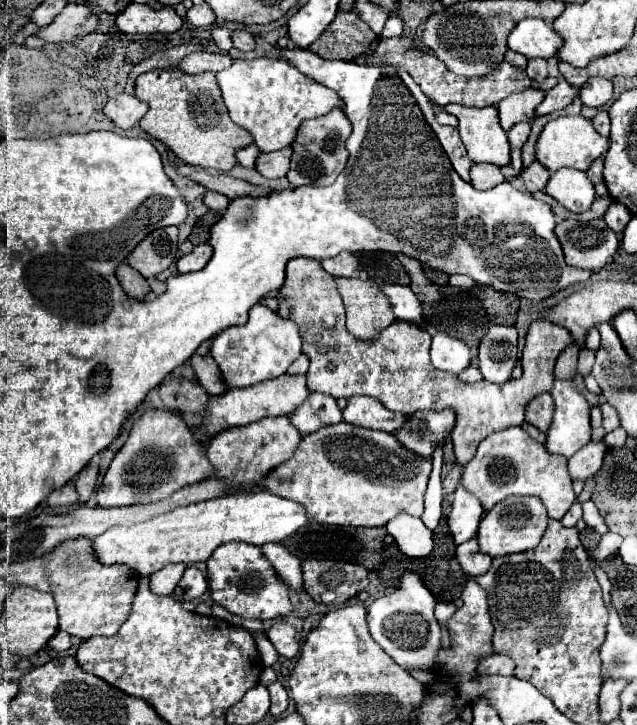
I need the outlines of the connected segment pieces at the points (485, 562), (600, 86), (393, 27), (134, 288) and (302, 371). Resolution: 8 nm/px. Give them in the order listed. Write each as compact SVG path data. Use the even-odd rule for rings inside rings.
M470 539L470 541L462 543L456 549L456 559L458 559L458 563L460 563L460 567L462 567L466 577L484 575L490 569L490 563L492 563L492 559L488 555L478 551L476 539Z
M594 77L580 87L580 99L588 107L602 107L612 99L612 81Z
M390 17L384 25L384 31L382 31L382 37L400 37L404 33L404 21L402 17Z
M120 263L120 265L118 265L116 277L118 277L122 289L126 291L126 295L132 297L132 299L144 297L144 295L150 291L148 281L146 281L138 271L134 271L128 263Z
M302 353L290 367L288 367L288 375L306 375L308 371L308 357Z

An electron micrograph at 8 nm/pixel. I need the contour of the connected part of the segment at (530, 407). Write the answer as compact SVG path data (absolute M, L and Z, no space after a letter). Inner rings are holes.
M542 393L526 405L526 423L534 425L542 433L546 433L552 423L552 411L554 411L554 401L552 401L550 393Z

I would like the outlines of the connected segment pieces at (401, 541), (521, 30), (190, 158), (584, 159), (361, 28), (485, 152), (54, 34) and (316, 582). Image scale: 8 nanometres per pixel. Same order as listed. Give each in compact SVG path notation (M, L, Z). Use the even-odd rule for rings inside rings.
M398 513L390 523L386 523L386 529L396 539L400 551L408 557L426 557L432 551L432 531L422 523L422 519Z
M524 19L508 35L508 47L528 59L556 57L562 43L562 37L542 19Z
M178 69L148 71L136 79L134 93L140 101L150 105L150 111L142 117L140 127L150 137L172 149L182 163L224 173L238 163L236 151L252 143L250 133L232 123L228 117L214 73L182 75Z
M582 115L558 117L558 119L548 121L546 127L542 129L542 133L536 141L536 161L542 163L550 171L556 171L560 167L572 167L572 169L586 171L590 167L590 163L608 149L608 145L610 145L610 141L606 137L602 137L592 127L592 121L588 121L586 117L582 117Z
M338 11L332 25L308 47L324 59L352 61L358 55L368 55L376 49L378 35L352 11Z
M448 105L446 111L456 115L458 131L472 163L494 163L496 167L506 167L510 163L510 145L506 131L498 123L496 107L470 109Z
M66 5L58 17L54 17L54 23L46 25L36 33L44 43L62 45L70 43L74 39L80 39L88 33L92 33L98 25L98 15L92 13L88 5Z
M310 559L302 563L304 589L316 603L342 605L368 585L362 565L332 559Z

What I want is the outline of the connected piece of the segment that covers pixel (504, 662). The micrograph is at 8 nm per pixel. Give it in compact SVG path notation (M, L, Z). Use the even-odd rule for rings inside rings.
M484 655L478 663L478 675L512 675L514 671L514 661L506 655Z

